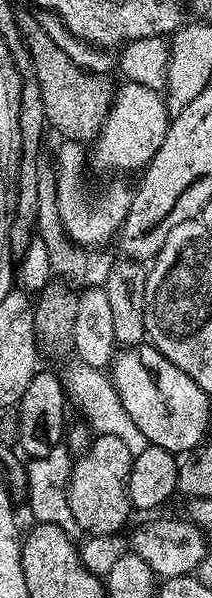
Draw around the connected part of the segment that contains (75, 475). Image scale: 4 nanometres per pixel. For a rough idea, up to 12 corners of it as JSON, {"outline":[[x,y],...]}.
{"outline":[[98,434],[73,463],[79,531],[117,535],[132,515],[132,455]]}

